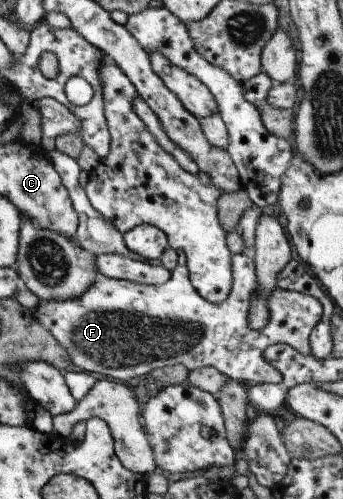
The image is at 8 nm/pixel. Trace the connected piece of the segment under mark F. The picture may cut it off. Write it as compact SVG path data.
M178 250L178 264L172 271L167 283L146 286L129 280L103 278L92 283L78 298L64 300L40 300L33 310L35 321L39 322L61 347L67 350L72 368L99 373L103 377L113 377L115 381L127 381L135 377L149 375L153 370L183 363L187 369L194 370L203 366L218 369L228 378L248 385L260 383L279 383L282 380L279 371L264 357L264 351L273 344L292 344L299 353L311 355L310 335L321 321L322 303L309 294L295 290L277 288L270 295L268 306L269 323L260 330L254 330L248 324L250 299L258 292L256 265L252 255L232 254L232 288L225 301L219 304L203 299L191 285L186 255Z

